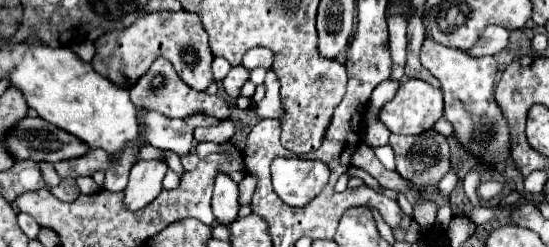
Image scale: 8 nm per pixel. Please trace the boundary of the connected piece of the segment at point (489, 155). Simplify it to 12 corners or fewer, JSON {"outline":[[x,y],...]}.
{"outline":[[425,38],[421,66],[441,82],[443,116],[493,170],[509,128],[493,98],[495,58]]}

